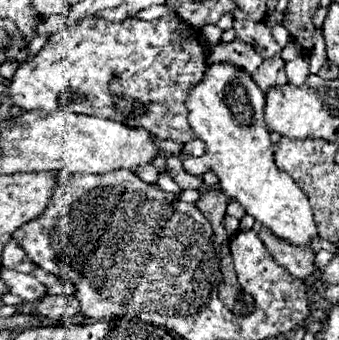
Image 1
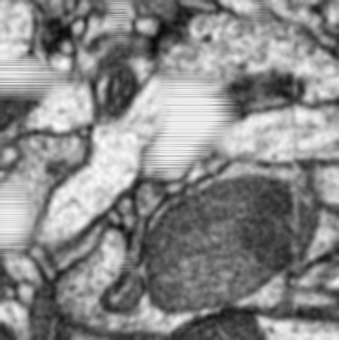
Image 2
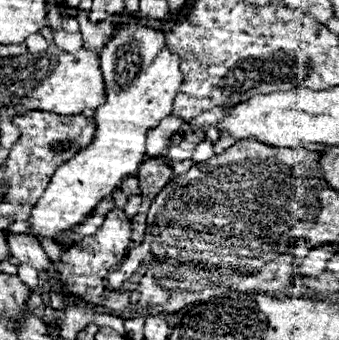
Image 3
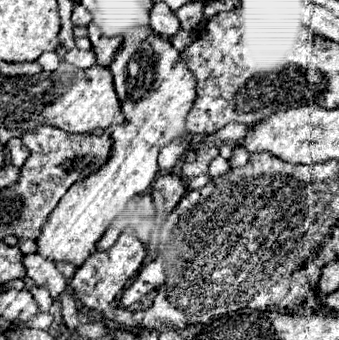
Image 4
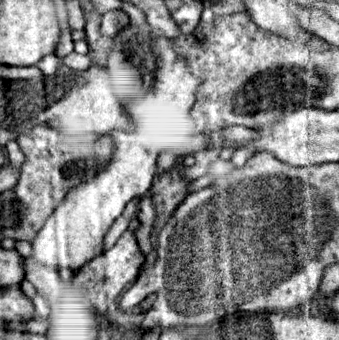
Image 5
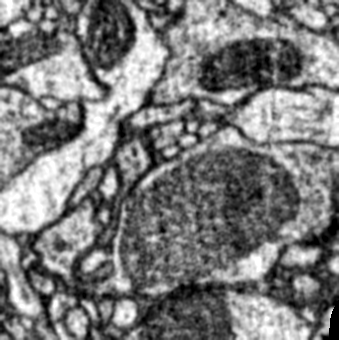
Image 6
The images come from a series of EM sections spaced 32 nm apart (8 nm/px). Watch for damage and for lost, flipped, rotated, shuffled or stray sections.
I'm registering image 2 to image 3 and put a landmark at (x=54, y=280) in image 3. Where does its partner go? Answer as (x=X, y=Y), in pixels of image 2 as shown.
(x=52, y=301)

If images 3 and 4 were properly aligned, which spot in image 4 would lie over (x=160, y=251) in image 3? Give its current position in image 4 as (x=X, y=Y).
(x=172, y=269)

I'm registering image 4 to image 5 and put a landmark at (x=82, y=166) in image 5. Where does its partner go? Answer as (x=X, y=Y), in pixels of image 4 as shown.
(x=84, y=163)

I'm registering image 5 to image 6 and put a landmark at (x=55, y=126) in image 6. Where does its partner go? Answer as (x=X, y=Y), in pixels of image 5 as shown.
(x=92, y=160)

